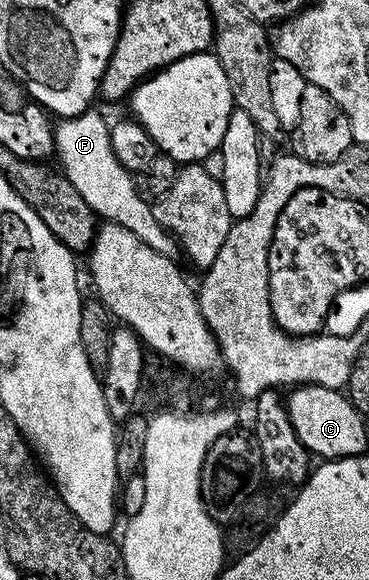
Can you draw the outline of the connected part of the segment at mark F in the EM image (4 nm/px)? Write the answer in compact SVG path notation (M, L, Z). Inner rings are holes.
M89 111L76 117L63 118L59 124L54 129L54 153L57 158L60 156L59 168L70 179L70 183L74 183L78 195L86 199L97 218L126 227L126 231L134 231L134 235L142 239L142 243L154 247L154 251L175 258L178 253L175 237L158 223L152 213L152 205L140 198L140 193L132 182L133 174L124 169L122 163L118 163L110 147L110 125L109 122L104 122L103 115Z

